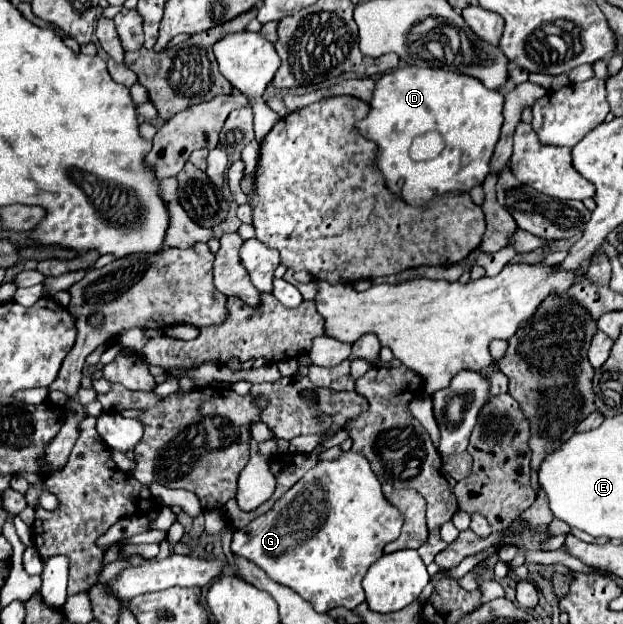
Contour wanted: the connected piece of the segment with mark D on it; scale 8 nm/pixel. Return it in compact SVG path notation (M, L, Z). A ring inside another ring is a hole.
M403 67L385 73L375 83L373 99L369 105L371 111L365 119L361 119L361 123L357 123L357 129L365 139L377 145L375 167L383 171L389 191L401 195L401 199L405 199L409 205L427 207L427 203L435 195L441 197L447 193L469 193L475 185L481 185L489 175L489 159L493 155L503 125L503 95L497 91L489 91L479 79L431 67ZM427 131L441 133L447 145L443 153L439 153L435 159L417 163L409 157L411 133L427 133Z

